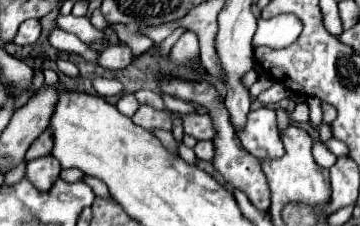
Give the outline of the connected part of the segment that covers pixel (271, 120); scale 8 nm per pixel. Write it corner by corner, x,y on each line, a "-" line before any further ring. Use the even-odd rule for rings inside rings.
272,107
250,111
248,123
240,133
240,141
242,147
258,159
280,159
284,155
284,147
276,127
276,111

